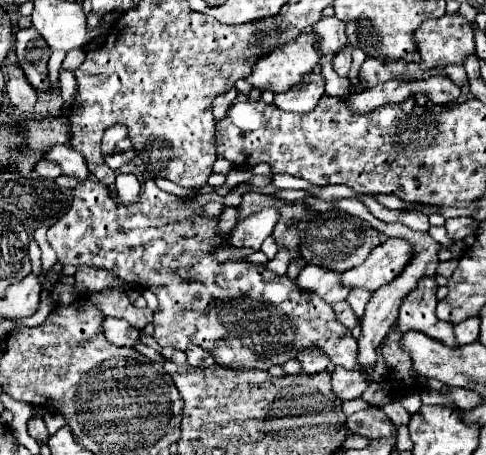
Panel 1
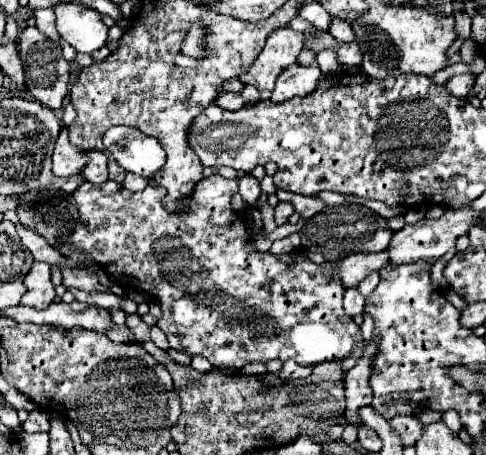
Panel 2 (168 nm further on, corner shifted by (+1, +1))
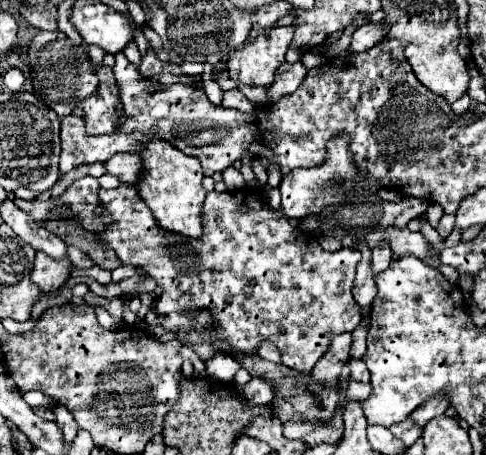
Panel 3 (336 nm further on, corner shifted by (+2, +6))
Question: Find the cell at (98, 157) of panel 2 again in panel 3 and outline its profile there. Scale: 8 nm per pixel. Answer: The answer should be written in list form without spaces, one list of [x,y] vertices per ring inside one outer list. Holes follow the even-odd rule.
[[[115,154],[103,166],[107,174],[119,178],[121,182],[135,186],[137,172],[141,172],[141,158],[137,154]]]

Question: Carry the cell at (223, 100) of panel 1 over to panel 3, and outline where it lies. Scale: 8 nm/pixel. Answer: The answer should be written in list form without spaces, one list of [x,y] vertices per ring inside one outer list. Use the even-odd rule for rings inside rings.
[[[233,88],[233,90],[227,90],[223,94],[223,106],[227,108],[235,108],[235,110],[241,110],[241,112],[251,112],[253,110],[253,104],[243,96],[241,90]]]

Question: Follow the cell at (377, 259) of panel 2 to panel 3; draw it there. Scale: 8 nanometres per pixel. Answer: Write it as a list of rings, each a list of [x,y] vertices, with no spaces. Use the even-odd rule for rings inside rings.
[[[389,228],[383,232],[369,232],[365,236],[367,246],[373,250],[377,246],[389,246],[393,256],[417,256],[421,260],[427,262],[427,250],[431,248],[431,244],[423,238],[421,232],[411,232],[407,228],[397,230],[397,228]]]

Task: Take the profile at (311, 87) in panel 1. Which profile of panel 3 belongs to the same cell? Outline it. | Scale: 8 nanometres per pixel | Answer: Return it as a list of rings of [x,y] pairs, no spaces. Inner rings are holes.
[[[301,60],[295,62],[295,64],[283,62],[281,68],[277,68],[275,82],[271,84],[271,88],[267,88],[269,102],[277,102],[281,96],[285,96],[289,92],[295,92],[301,86],[305,74],[307,74],[307,68]]]

